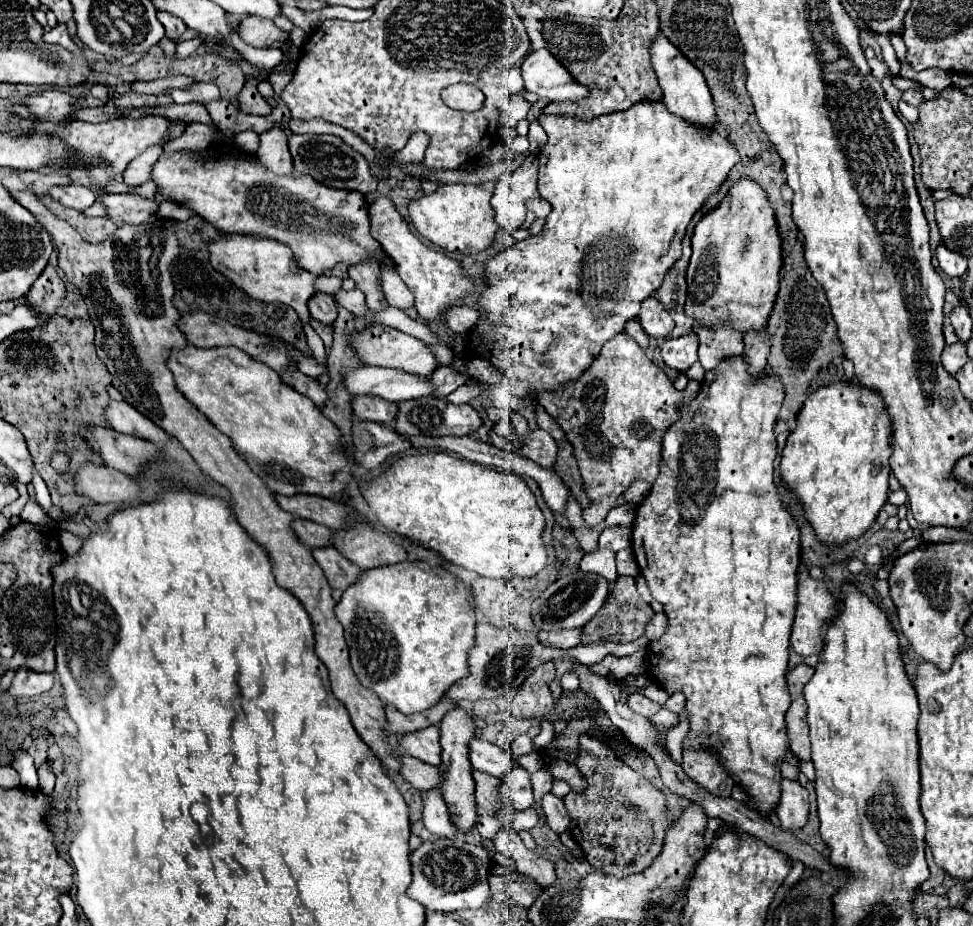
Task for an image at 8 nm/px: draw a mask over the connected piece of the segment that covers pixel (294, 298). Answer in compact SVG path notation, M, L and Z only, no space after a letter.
M225 233L225 235L219 235L219 239L213 239L213 243L209 243L209 257L211 257L211 265L249 297L265 303L283 303L287 307L293 307L304 326L303 331L313 357L319 363L326 365L327 356L323 341L308 323L310 313L307 309L307 301L315 293L315 285L313 285L315 275L295 265L295 257L287 245L277 243L275 239L265 239L261 235L227 235Z

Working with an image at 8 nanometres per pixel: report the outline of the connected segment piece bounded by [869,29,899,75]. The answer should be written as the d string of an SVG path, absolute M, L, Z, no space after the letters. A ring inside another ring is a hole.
M869 29L869 31L871 31L871 35L877 39L877 43L881 45L881 55L883 55L885 63L889 65L891 73L899 75L899 61L897 61L897 57L895 57L895 51L893 51L893 45L889 43L889 39L887 39L885 35L881 35L881 33L875 33L873 29Z

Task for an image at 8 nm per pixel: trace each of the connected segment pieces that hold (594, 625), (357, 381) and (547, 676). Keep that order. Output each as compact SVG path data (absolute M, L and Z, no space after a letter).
M621 575L613 587L613 593L607 597L605 605L601 607L601 611L597 611L597 615L583 627L583 643L629 643L635 641L643 635L645 631L645 623L653 617L653 609L649 607L649 603L645 603L637 589L635 589L635 579L629 575Z
M363 365L357 371L349 371L349 375L345 375L343 385L351 395L381 397L393 403L427 397L433 391L433 385L423 377L371 365Z
M547 661L535 667L519 687L517 695L511 701L511 715L515 717L545 717L553 711L555 701L549 691L549 683L555 679L556 669L554 663Z

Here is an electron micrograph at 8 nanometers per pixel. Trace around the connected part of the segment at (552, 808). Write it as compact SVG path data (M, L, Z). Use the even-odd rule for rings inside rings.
M547 793L541 801L541 807L543 807L543 813L545 813L545 819L547 819L547 825L557 833L565 833L569 829L569 813L563 805L563 799L555 797L553 793Z

